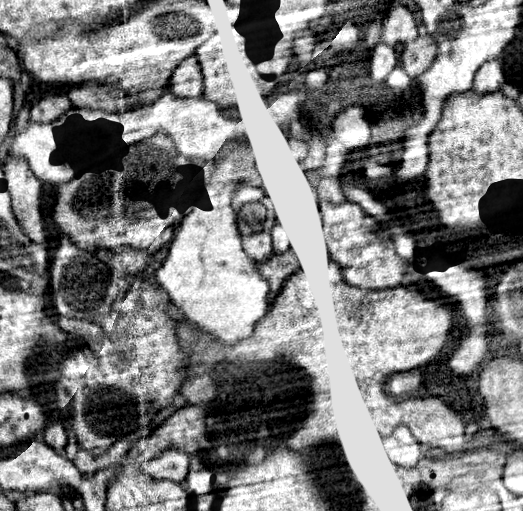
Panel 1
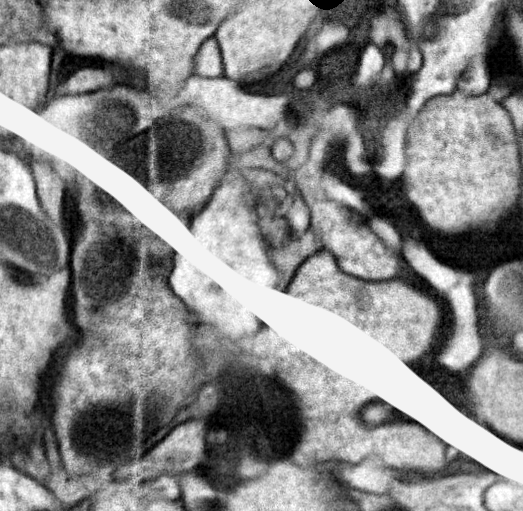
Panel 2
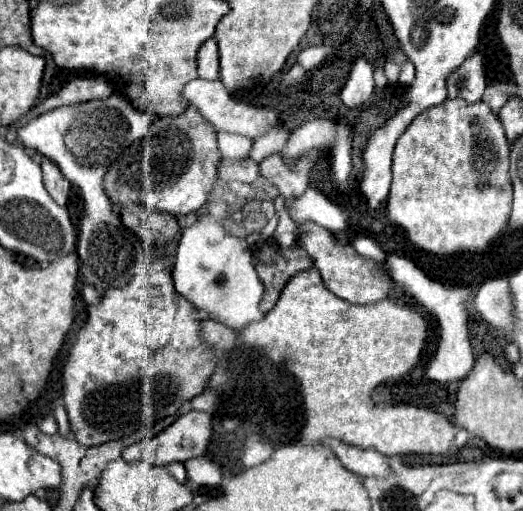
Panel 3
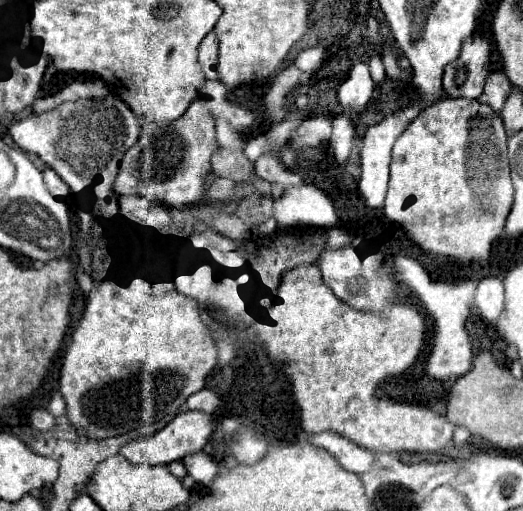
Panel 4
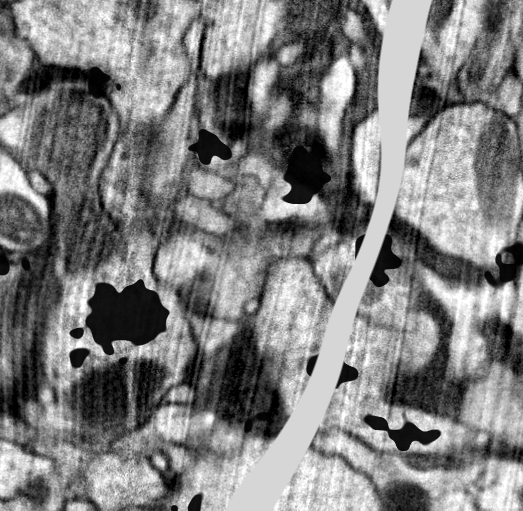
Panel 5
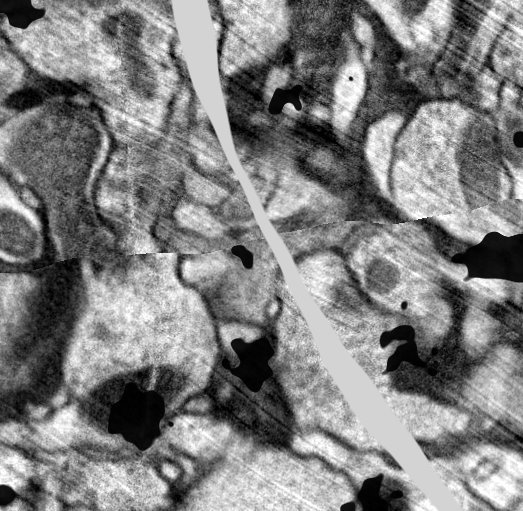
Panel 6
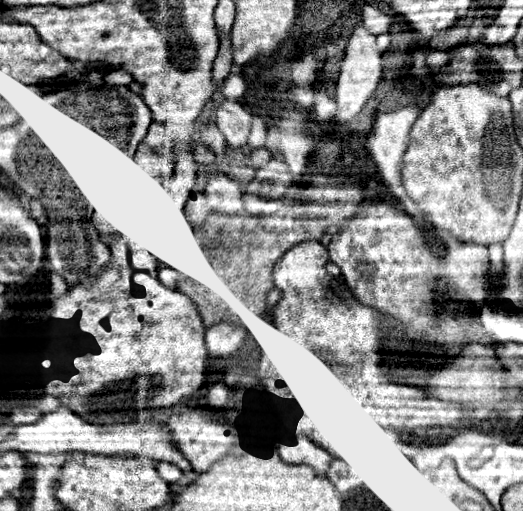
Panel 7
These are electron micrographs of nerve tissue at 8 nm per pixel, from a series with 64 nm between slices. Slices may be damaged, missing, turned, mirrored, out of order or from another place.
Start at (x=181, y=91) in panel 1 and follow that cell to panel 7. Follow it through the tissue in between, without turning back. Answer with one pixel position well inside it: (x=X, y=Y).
(x=225, y=12)

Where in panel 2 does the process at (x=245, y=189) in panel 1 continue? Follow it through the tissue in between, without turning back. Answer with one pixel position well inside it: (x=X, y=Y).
(x=259, y=179)

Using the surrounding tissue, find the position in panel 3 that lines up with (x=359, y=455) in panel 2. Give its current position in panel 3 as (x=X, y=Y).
(x=368, y=441)

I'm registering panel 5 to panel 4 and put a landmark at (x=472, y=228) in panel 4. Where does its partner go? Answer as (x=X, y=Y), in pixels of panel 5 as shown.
(x=487, y=233)

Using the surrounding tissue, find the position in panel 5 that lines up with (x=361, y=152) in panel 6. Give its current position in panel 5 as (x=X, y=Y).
(x=349, y=154)

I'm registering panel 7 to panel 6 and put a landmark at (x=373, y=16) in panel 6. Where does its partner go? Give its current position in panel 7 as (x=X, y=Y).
(x=389, y=7)

